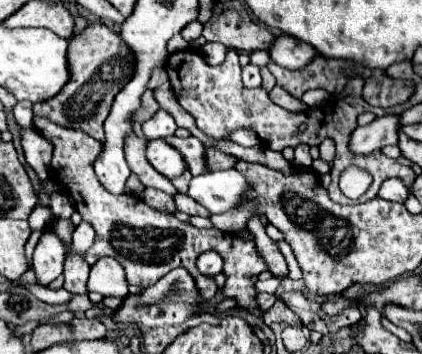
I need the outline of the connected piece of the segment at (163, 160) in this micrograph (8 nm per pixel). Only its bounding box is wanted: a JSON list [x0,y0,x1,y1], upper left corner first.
[147,141,189,179]

